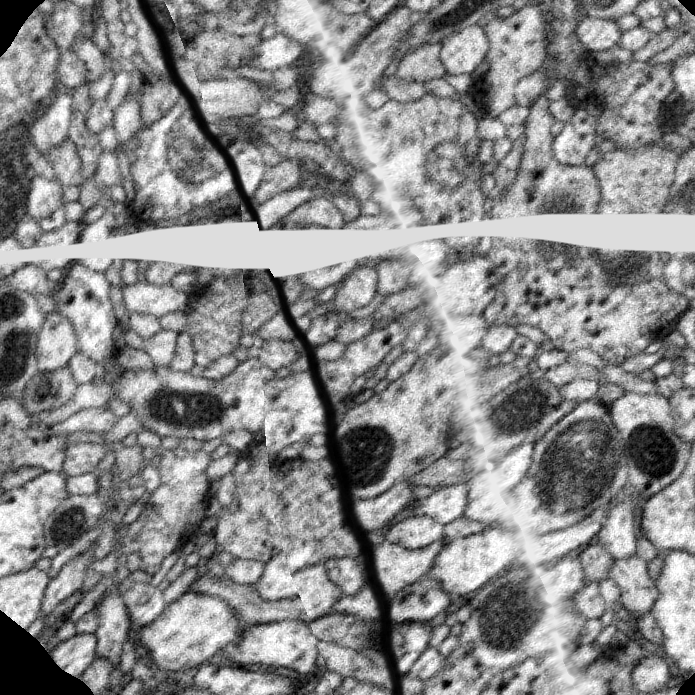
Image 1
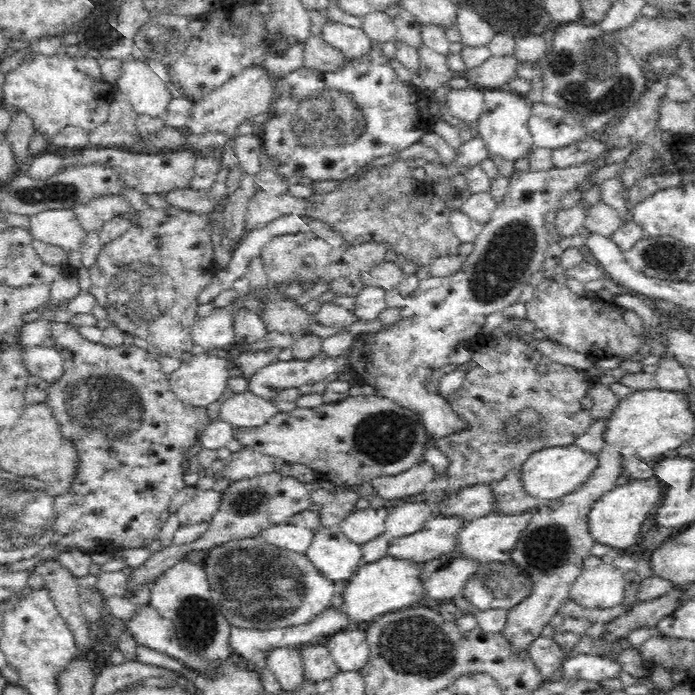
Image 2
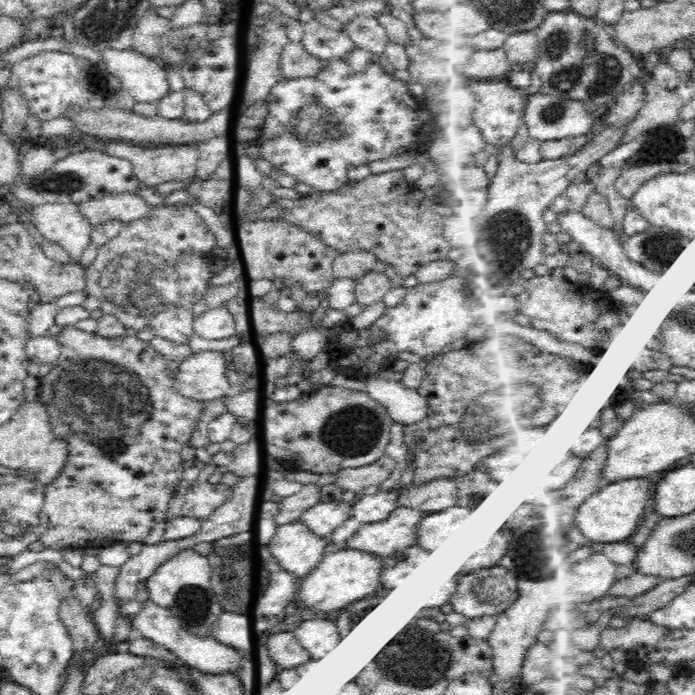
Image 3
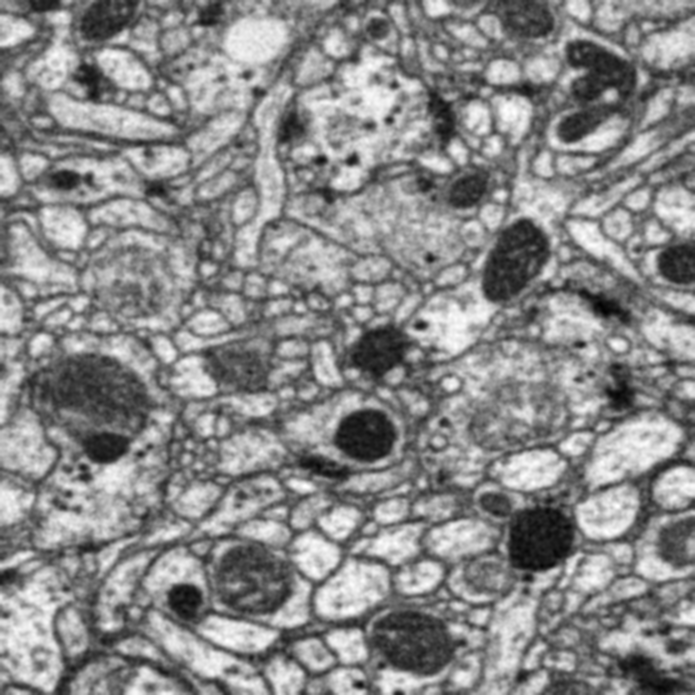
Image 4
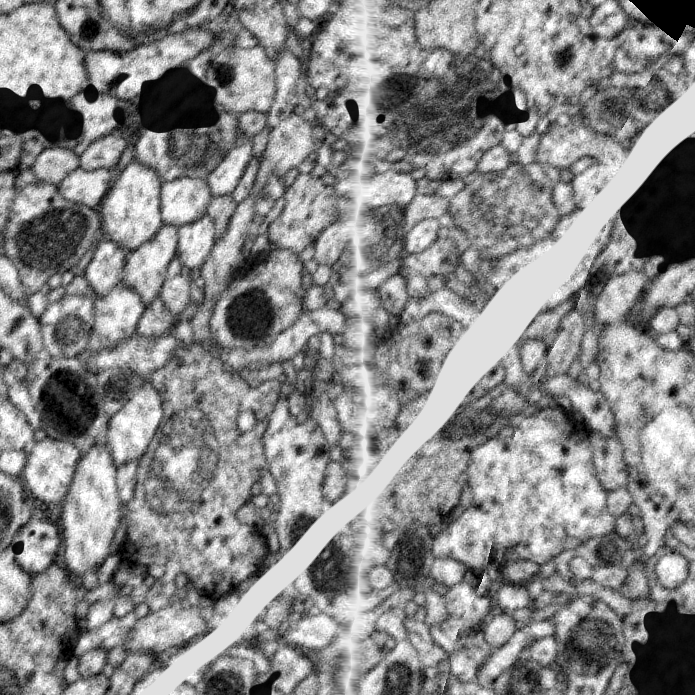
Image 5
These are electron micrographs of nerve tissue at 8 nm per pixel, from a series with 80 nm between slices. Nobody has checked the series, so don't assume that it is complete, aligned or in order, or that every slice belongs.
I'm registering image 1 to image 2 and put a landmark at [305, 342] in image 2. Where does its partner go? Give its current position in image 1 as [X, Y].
[360, 326]

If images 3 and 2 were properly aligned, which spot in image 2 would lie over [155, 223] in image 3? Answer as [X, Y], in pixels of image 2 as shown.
[156, 230]

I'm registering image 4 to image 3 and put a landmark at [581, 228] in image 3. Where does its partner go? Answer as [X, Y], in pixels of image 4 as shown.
[596, 242]

